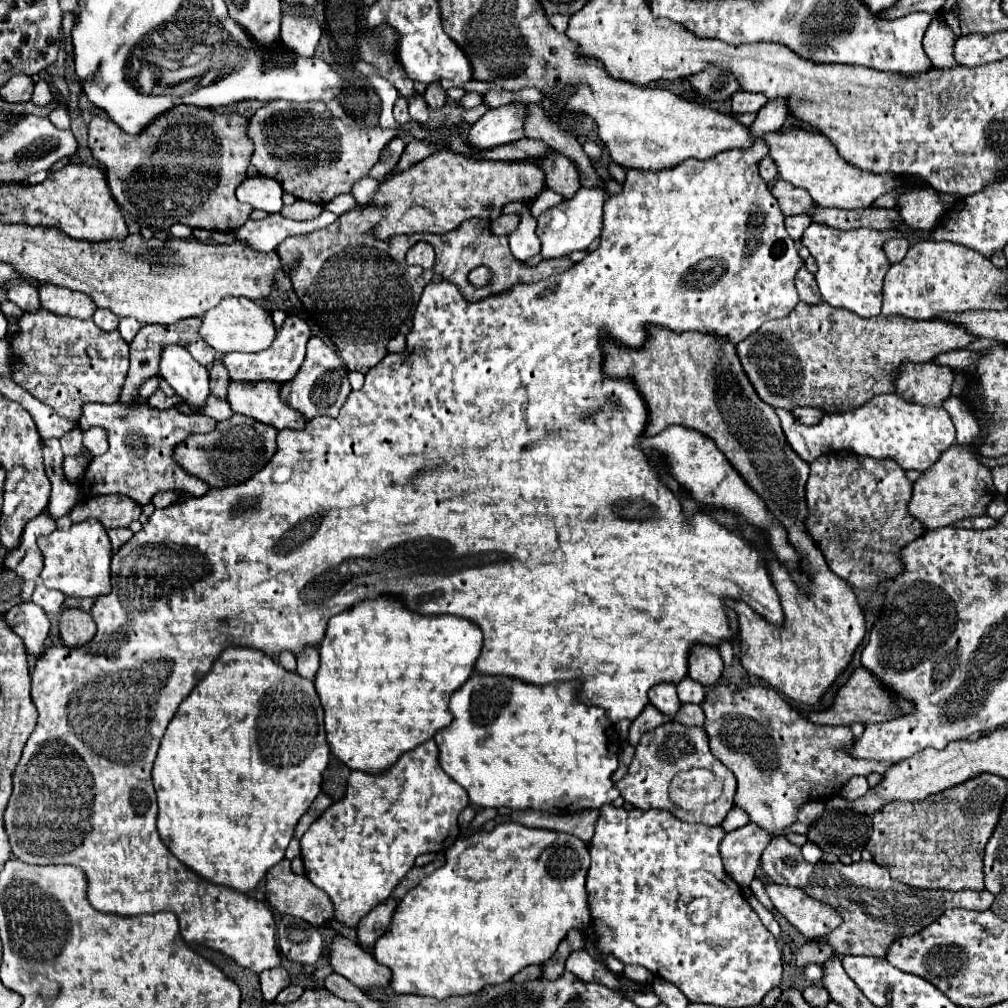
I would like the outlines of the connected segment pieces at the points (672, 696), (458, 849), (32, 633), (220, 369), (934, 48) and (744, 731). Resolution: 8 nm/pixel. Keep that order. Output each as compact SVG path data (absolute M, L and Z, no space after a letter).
M659 683L649 691L649 701L665 715L673 717L679 711L679 697L673 683Z
M501 823L489 833L475 831L459 837L445 855L447 863L427 875L397 903L387 931L375 941L373 957L391 969L389 987L397 995L447 999L477 993L483 985L511 979L527 965L545 963L571 929L583 931L585 949L601 961L585 933L591 921L585 891L589 851L581 839L559 831L529 829L521 823Z
M29 601L11 607L5 613L5 621L7 625L11 625L11 631L23 639L27 651L35 657L41 657L45 641L49 637L49 619L45 611Z
M217 359L213 363L213 367L209 369L209 375L211 375L211 393L217 397L225 397L227 387L229 387L229 373L227 373L225 365L221 363L221 359Z
M935 17L923 39L925 53L935 67L955 67L955 59L953 59L955 39L957 37L951 33L951 29L943 25L943 19Z
M715 685L701 701L701 709L705 713L703 727L709 735L711 753L737 777L735 805L749 813L751 823L763 825L763 829L773 835L783 835L785 829L797 821L797 811L803 803L813 799L827 799L829 795L835 797L853 775L867 777L867 773L873 771L885 773L891 765L849 757L841 751L841 747L851 745L853 733L849 727L815 725L809 719L801 717L789 703L785 703L777 691L761 685L751 685L743 691L729 691L725 685Z

